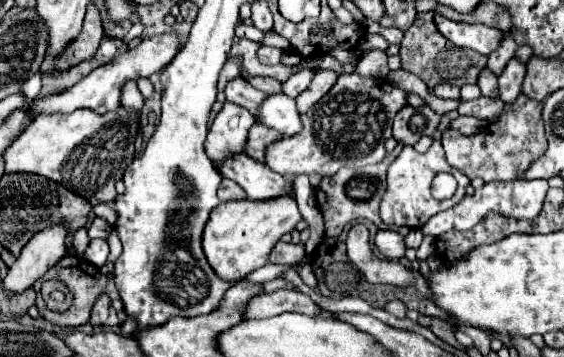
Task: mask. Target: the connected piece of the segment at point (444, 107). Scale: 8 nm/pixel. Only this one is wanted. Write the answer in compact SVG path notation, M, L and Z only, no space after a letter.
M428 89L424 91L422 99L424 99L424 101L430 101L430 105L432 105L436 111L440 111L440 113L450 113L450 111L456 111L456 109L458 109L458 105L460 105L460 101L462 101L462 99L454 99L454 101L444 101L444 99L438 99L438 97L436 97L434 93L430 93Z

